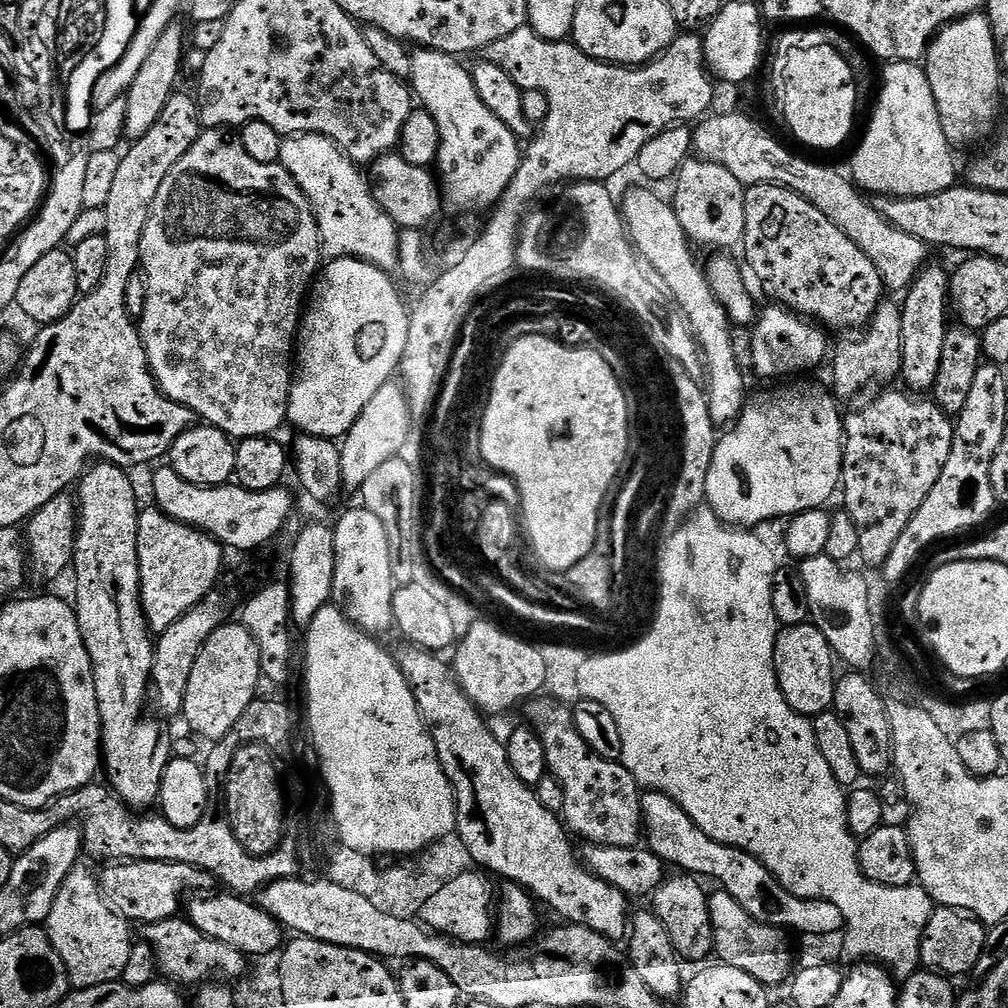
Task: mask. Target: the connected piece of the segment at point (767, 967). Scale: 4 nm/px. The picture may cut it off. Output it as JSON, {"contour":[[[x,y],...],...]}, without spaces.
{"contour":[[[723,890],[713,891],[708,898],[710,914],[712,915],[712,929],[714,930],[714,952],[719,963],[729,964],[738,970],[746,970],[756,981],[765,986],[780,984],[793,975],[792,952],[784,941],[785,933],[779,928],[772,928],[768,924],[758,922],[730,893]]]}

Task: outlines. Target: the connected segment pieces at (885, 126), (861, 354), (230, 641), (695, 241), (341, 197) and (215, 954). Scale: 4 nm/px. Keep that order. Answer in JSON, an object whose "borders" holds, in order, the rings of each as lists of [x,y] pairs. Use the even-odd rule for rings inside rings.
{"borders":[[[[888,62],[883,68],[884,76],[882,72],[882,83],[879,85],[874,107],[871,109],[872,121],[868,124],[868,133],[852,156],[851,179],[865,193],[902,198],[929,196],[947,188],[957,187],[956,160],[952,157],[954,148],[943,133],[938,106],[935,105],[934,92],[930,88],[925,69],[916,62],[911,64]]],[[[885,298],[880,301],[878,310],[863,329],[861,340],[848,340],[831,357],[832,384],[831,391],[841,401],[852,400],[863,388],[875,389],[877,386],[888,386],[892,379],[899,377],[902,370],[902,316],[899,303]]],[[[225,622],[210,634],[198,654],[198,662],[194,662],[190,686],[186,686],[182,719],[202,739],[217,742],[230,732],[252,700],[257,699],[256,687],[260,682],[259,646],[254,634],[241,622]]],[[[689,158],[674,177],[676,193],[670,196],[672,209],[676,211],[682,230],[693,245],[705,244],[712,250],[739,249],[744,243],[746,230],[746,186],[720,166],[718,162]]],[[[290,136],[282,139],[279,164],[292,175],[312,207],[320,231],[320,250],[329,261],[353,256],[368,260],[392,274],[401,267],[401,229],[376,200],[361,169],[325,136]]],[[[173,918],[157,924],[149,924],[143,929],[143,932],[143,939],[152,947],[156,955],[159,975],[173,985],[192,984],[195,980],[208,982],[213,978],[232,982],[228,980],[238,979],[247,968],[249,971],[249,957],[222,942],[204,936],[202,930],[195,928],[191,920],[187,918]]]]}

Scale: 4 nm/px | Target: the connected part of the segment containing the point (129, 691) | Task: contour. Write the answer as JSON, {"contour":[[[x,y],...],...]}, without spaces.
{"contour":[[[96,462],[78,481],[78,523],[72,568],[76,572],[74,607],[86,650],[90,654],[94,690],[98,694],[102,764],[108,768],[107,783],[133,810],[145,810],[160,799],[166,766],[174,758],[173,737],[156,720],[144,720],[144,703],[150,700],[150,681],[156,646],[153,633],[140,603],[140,567],[138,566],[138,522],[141,505],[136,505],[136,488],[125,469],[117,464]]]}

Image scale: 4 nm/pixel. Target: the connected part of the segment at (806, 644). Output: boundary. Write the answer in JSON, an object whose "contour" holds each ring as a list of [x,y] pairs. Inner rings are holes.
{"contour":[[[809,622],[781,627],[776,633],[776,645],[774,646],[774,666],[778,686],[790,702],[790,706],[800,716],[813,718],[824,712],[833,711],[835,702],[835,688],[838,681],[836,672],[837,657],[834,655],[830,642],[822,630]]]}

